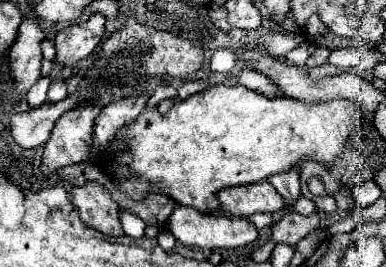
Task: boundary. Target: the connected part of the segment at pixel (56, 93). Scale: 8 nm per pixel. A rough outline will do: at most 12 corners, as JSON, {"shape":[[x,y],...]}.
{"shape":[[53,82],[47,92],[47,102],[67,98],[67,84]]}

